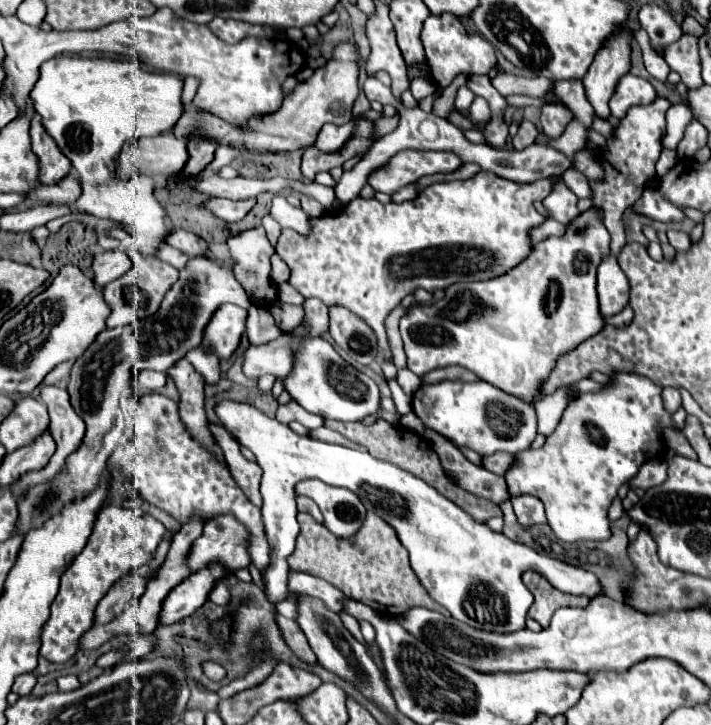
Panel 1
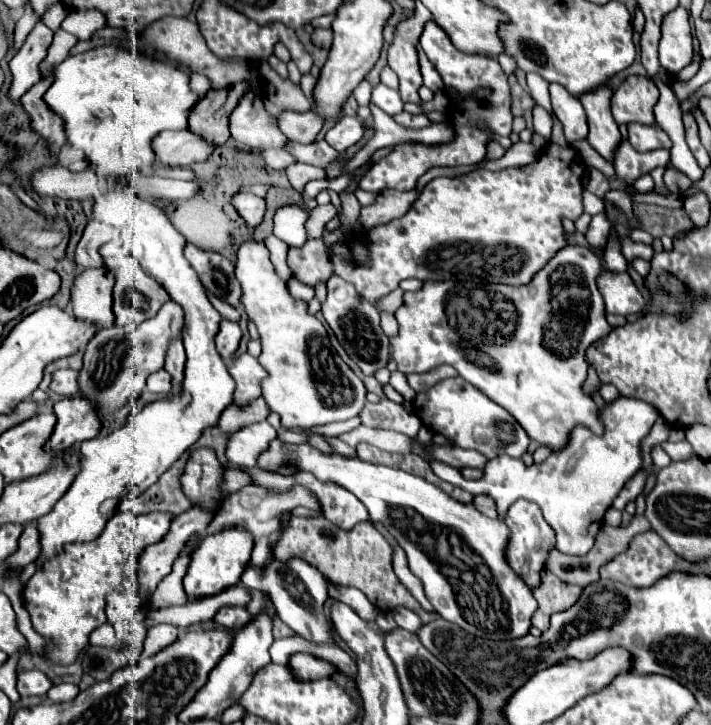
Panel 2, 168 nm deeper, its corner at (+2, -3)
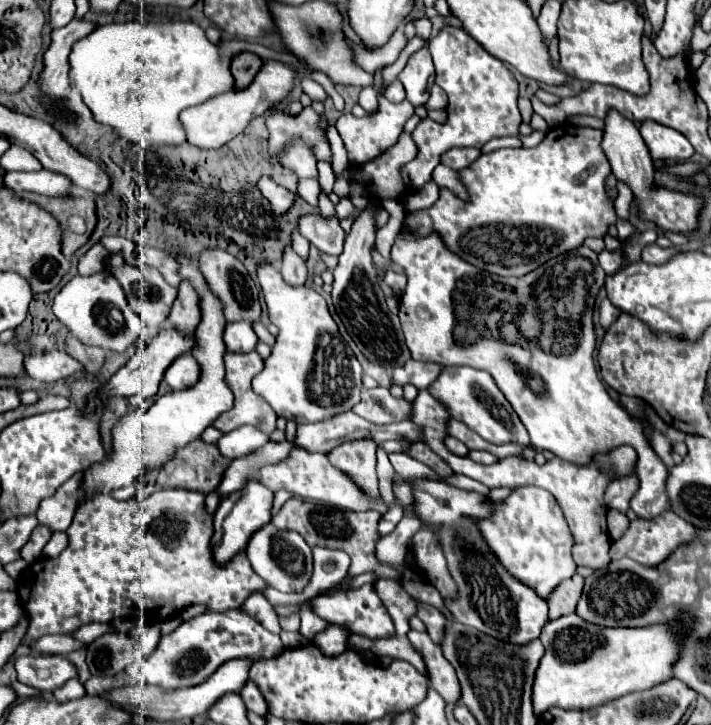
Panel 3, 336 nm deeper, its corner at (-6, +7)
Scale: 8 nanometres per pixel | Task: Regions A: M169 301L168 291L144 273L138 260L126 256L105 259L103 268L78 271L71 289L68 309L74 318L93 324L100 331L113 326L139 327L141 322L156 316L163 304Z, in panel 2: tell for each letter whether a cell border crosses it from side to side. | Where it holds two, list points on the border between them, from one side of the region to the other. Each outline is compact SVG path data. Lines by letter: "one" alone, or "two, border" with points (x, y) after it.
A: two, border (105, 266), (114, 279), (112, 311), (115, 325)

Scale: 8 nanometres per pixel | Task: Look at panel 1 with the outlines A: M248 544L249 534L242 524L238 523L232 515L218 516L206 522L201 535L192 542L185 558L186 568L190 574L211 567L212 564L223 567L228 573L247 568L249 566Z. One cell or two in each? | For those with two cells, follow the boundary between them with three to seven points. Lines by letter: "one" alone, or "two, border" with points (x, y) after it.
A: one

